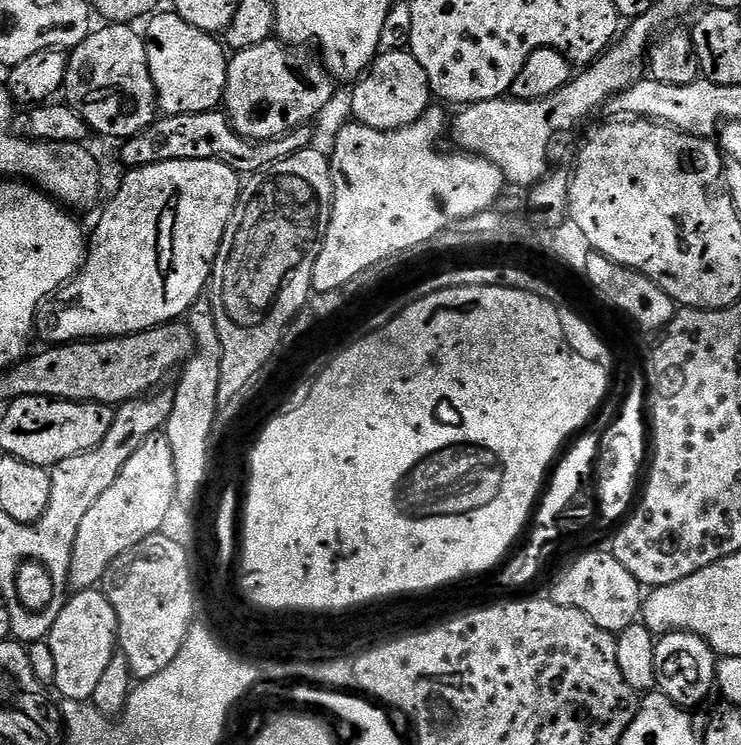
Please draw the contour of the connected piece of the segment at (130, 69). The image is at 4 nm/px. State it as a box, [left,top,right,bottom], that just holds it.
[62,22,158,142]

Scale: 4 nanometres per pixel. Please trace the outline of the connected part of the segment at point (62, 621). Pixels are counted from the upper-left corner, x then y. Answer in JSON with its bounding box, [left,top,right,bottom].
[46,588,118,701]

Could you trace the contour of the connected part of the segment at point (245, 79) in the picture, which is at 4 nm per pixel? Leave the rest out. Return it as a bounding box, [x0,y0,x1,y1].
[223,38,333,140]

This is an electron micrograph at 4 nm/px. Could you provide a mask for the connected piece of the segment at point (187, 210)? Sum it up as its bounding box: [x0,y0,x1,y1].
[34,160,242,346]

